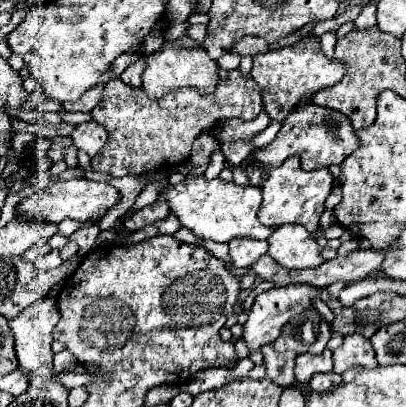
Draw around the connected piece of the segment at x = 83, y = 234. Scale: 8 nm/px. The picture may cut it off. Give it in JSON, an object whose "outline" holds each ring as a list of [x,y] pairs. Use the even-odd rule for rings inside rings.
{"outline":[[[91,224],[91,226],[81,226],[77,232],[71,234],[71,240],[77,242],[81,256],[87,256],[89,252],[95,250],[95,238],[99,232],[101,230],[95,224]]]}

